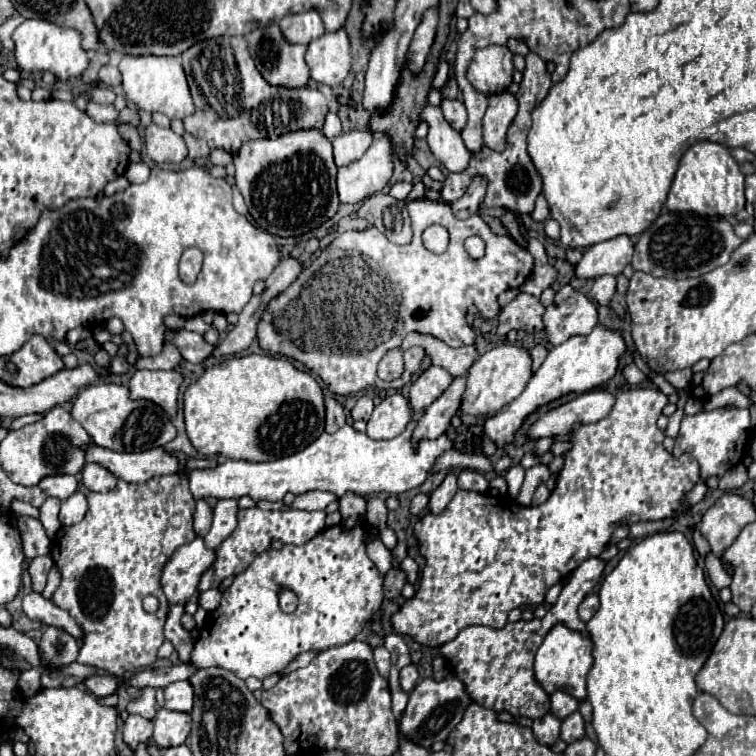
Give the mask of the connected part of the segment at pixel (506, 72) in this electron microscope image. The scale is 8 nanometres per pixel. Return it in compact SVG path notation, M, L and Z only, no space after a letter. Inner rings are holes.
M489 45L475 51L467 67L467 79L475 91L493 95L503 93L511 85L513 71L513 53L505 45Z

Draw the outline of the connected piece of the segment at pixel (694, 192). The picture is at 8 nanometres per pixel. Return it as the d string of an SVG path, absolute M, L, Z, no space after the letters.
M699 141L689 147L679 161L679 169L667 195L667 209L670 212L697 213L707 217L731 217L745 207L743 181L745 175L739 171L737 161L731 157L727 147L713 141Z

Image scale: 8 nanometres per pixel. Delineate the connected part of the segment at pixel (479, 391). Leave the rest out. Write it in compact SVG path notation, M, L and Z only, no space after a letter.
M497 345L483 353L467 373L465 393L461 397L461 413L465 415L495 415L507 407L515 397L521 395L527 381L531 379L531 357L523 347L517 345Z

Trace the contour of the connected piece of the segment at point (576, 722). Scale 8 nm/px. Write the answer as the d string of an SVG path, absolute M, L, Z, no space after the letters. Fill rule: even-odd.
M575 711L567 719L563 719L563 723L561 723L561 739L565 743L573 743L583 737L585 737L585 723L583 723L581 713Z

